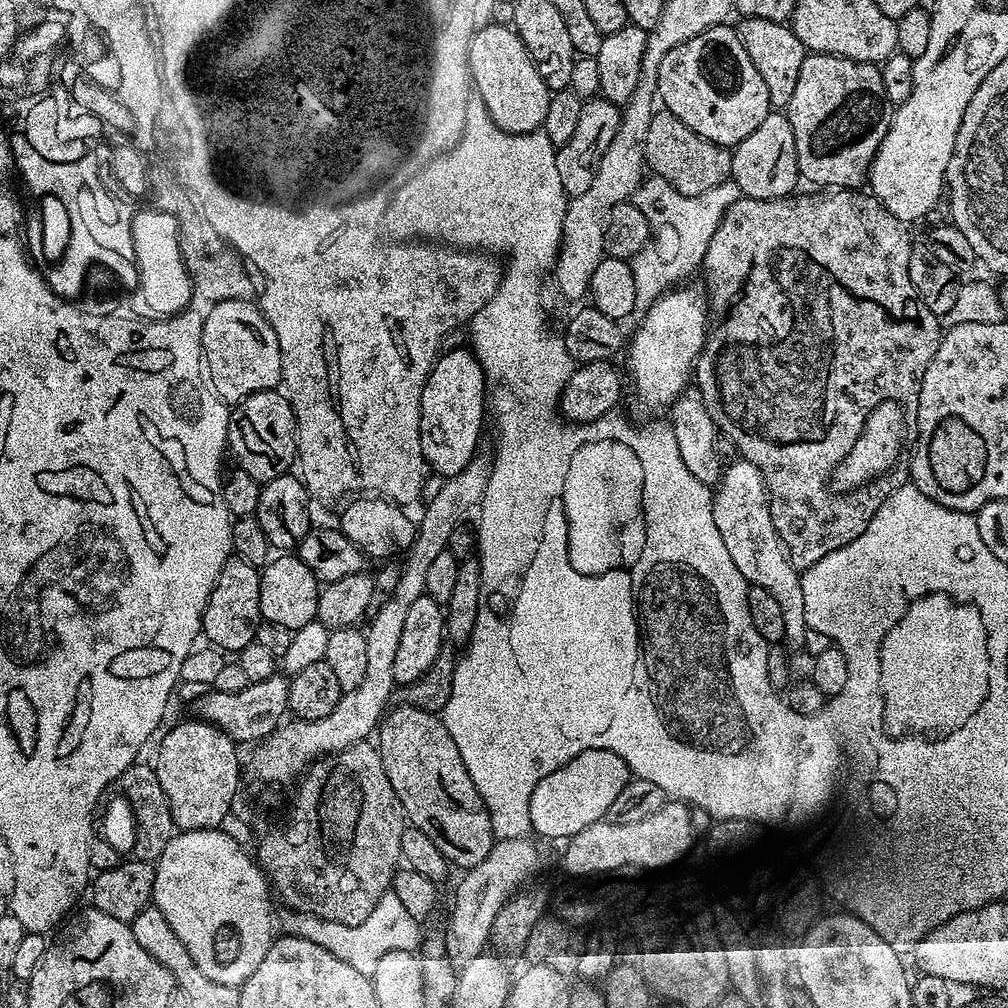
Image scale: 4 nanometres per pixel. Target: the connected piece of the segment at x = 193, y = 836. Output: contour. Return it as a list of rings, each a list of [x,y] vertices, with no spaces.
[[[215,828],[197,832],[177,831],[166,850],[162,850],[160,857],[154,861],[154,867],[152,904],[162,910],[166,922],[170,922],[170,930],[182,938],[190,958],[194,958],[194,966],[198,966],[198,970],[202,970],[202,974],[213,982],[239,988],[246,978],[250,978],[250,974],[254,974],[254,970],[258,970],[274,939],[272,904],[268,901],[270,884],[264,869],[253,859],[245,845],[234,842],[234,838]]]

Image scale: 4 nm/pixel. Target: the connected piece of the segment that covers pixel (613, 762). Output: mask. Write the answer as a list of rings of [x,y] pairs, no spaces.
[[[587,748],[556,768],[554,774],[546,774],[546,778],[534,786],[534,794],[530,794],[532,832],[537,837],[567,841],[569,836],[578,834],[578,830],[586,830],[586,826],[594,826],[594,822],[605,819],[614,798],[622,794],[629,779],[626,762],[617,752]]]

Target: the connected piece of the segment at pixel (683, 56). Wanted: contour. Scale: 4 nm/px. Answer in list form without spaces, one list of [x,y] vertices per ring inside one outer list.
[[[727,23],[714,26],[670,50],[658,66],[658,100],[690,130],[715,144],[734,146],[751,134],[770,111],[766,82],[754,70],[750,54],[740,41],[739,31]]]

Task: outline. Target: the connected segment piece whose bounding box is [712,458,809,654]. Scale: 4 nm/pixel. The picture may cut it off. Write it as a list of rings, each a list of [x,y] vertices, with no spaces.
[[[737,458],[720,473],[720,483],[715,485],[712,498],[714,526],[718,526],[718,534],[722,534],[722,542],[726,542],[726,550],[730,558],[734,558],[734,566],[742,573],[753,588],[766,590],[782,606],[782,618],[786,621],[786,634],[783,641],[788,650],[796,654],[803,651],[804,638],[808,630],[806,622],[806,598],[800,581],[801,573],[788,560],[784,544],[774,530],[774,522],[770,518],[768,491],[764,485],[758,466],[749,460]]]

